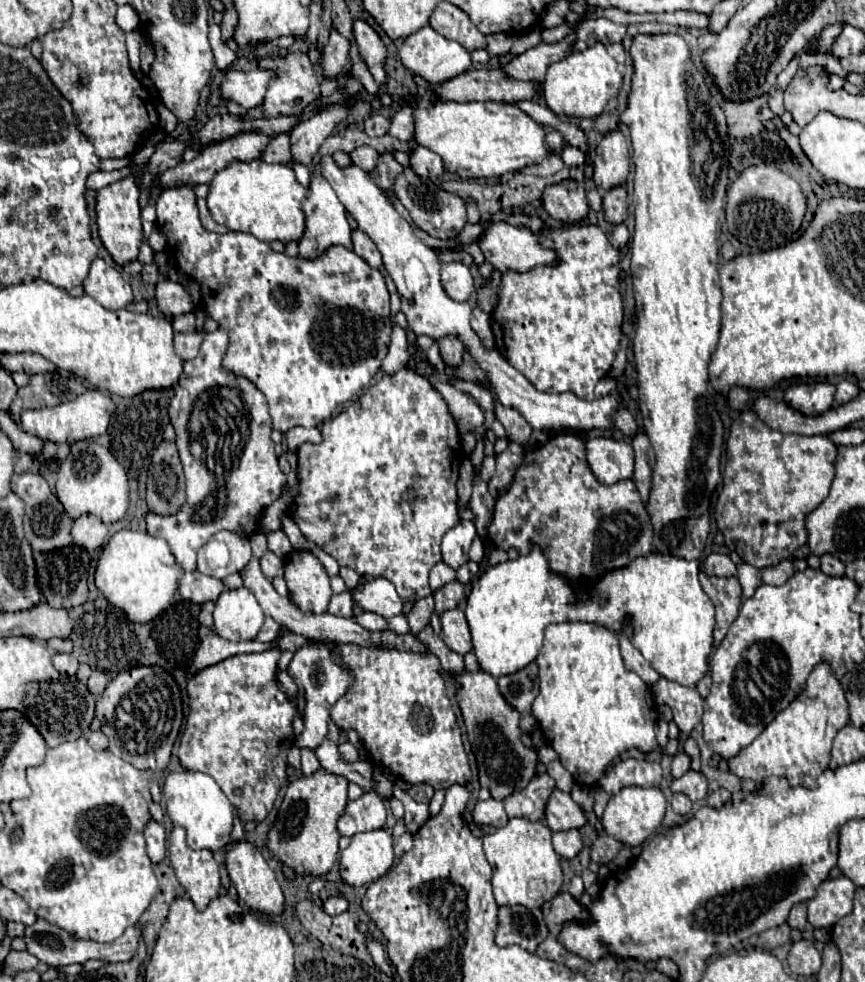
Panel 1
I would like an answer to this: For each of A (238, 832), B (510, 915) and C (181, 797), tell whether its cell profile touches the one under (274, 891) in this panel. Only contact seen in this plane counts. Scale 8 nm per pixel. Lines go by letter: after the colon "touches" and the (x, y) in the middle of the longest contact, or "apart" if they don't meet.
A: touches (238, 840)
B: apart
C: touches (221, 847)

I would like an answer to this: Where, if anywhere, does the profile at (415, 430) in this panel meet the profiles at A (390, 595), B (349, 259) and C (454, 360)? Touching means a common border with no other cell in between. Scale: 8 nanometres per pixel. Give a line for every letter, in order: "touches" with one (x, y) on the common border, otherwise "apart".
A: touches (393, 586)
B: touches (358, 395)
C: apart

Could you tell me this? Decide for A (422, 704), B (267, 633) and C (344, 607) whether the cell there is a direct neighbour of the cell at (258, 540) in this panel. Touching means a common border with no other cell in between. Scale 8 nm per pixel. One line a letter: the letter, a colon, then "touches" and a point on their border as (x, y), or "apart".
A: touches (381, 647)
B: touches (275, 620)
C: touches (339, 615)

